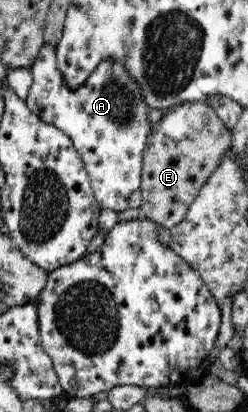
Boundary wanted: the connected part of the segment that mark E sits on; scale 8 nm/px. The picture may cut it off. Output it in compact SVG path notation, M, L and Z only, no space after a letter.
M187 101L164 110L162 117L154 122L144 148L141 217L165 229L179 226L225 150L232 148L231 141L232 133L215 109L203 101Z

